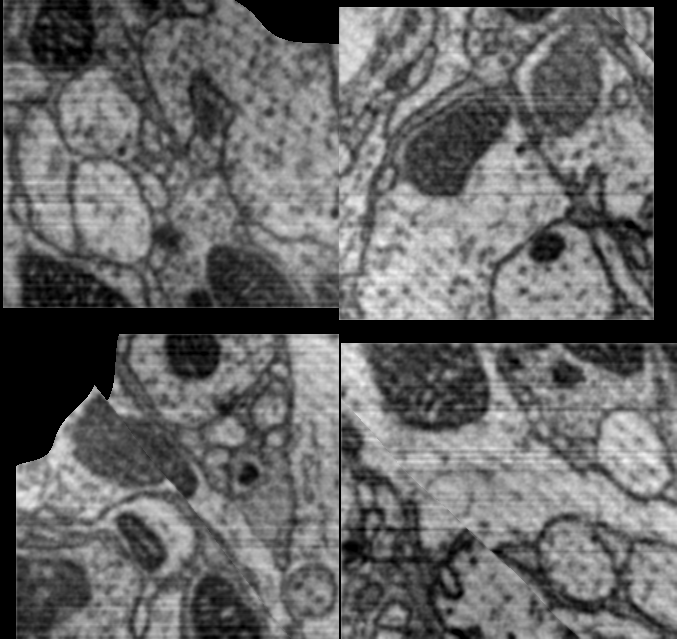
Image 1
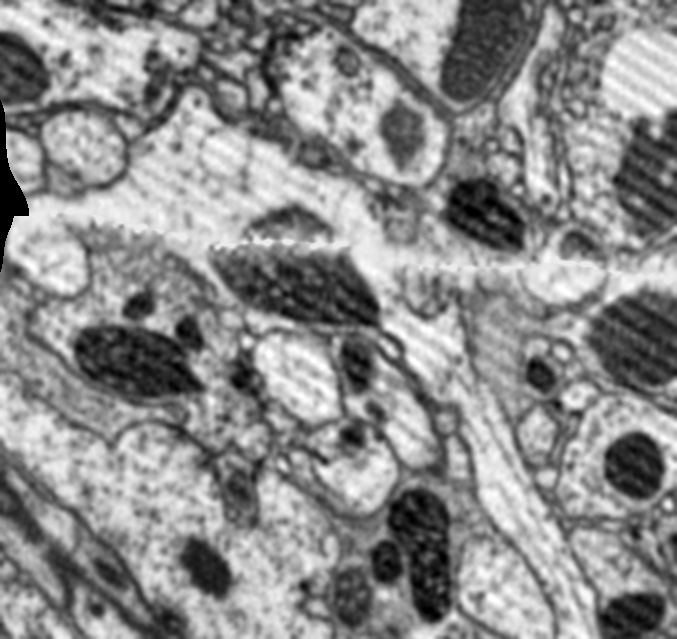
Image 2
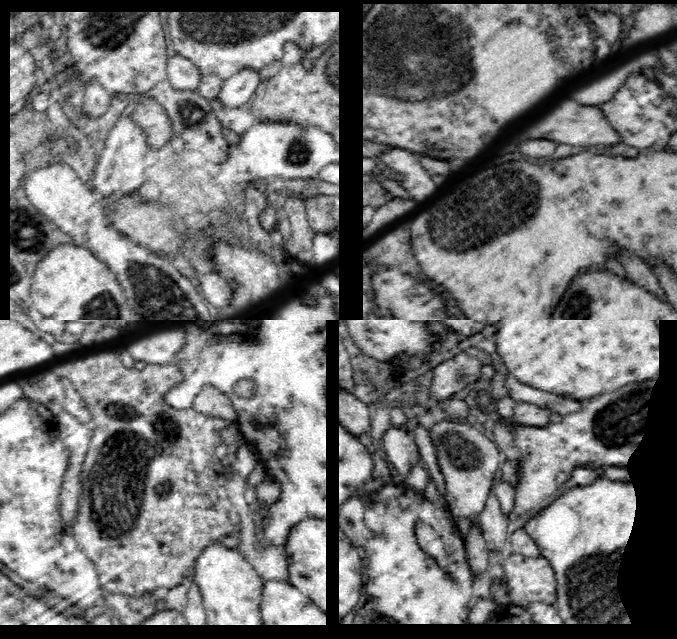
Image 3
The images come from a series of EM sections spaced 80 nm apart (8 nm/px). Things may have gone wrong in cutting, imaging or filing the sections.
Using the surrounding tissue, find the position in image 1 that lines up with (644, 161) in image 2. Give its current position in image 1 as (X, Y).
(60, 614)

